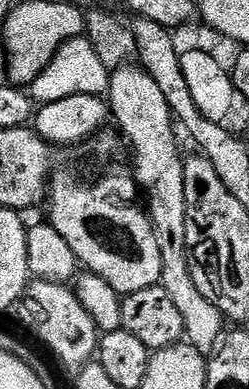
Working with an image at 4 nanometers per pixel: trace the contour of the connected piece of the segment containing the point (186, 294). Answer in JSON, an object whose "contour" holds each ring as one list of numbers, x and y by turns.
{"contour":[[137,64,123,65,110,73,107,103,112,121,117,121,116,129,128,145,129,142,133,145,136,185,140,189,142,186,149,197,147,213,153,223,155,240,159,240,161,257,159,285,170,294,171,301,183,315,184,341,200,354,212,355,223,337,223,319,219,308,215,308,215,304,199,292,195,280,191,280,191,264,187,264,187,195,183,192,185,158,177,147,175,116,169,110,159,84,155,84,155,80,151,80,151,76]]}

